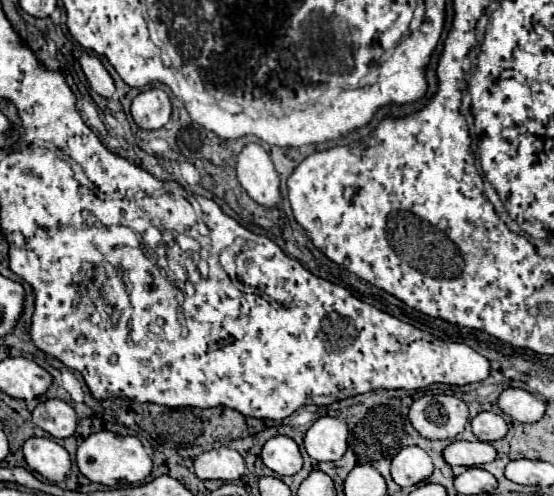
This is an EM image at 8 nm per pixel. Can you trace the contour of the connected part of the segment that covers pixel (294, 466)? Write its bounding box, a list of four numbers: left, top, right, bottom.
[261,436,303,476]

